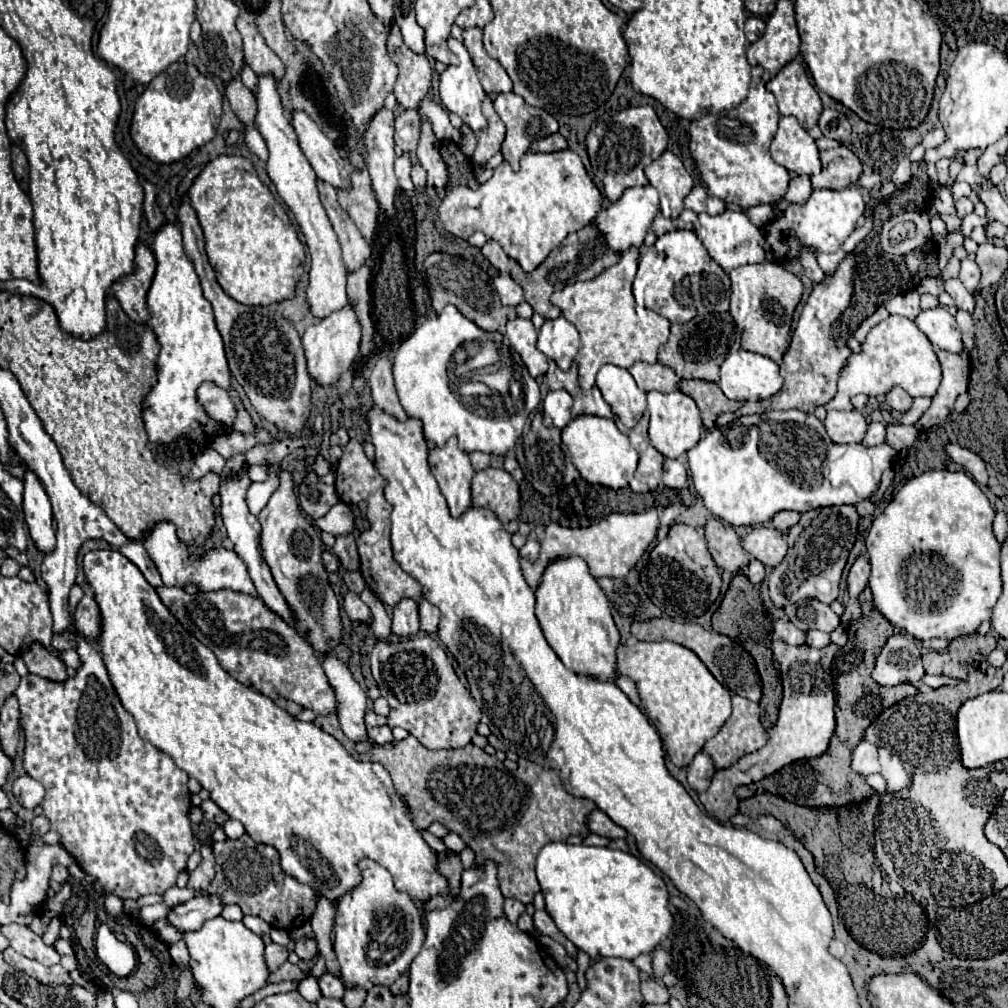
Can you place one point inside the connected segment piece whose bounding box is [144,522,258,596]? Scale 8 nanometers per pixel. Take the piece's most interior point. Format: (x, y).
(220, 569)

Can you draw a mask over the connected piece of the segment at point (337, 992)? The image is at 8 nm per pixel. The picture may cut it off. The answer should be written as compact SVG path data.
M326 972L326 974L322 974L322 976L318 978L318 984L320 984L322 996L342 1000L342 996L344 996L344 986L342 986L342 982L340 982L340 978L338 978L338 976L334 976L334 974Z

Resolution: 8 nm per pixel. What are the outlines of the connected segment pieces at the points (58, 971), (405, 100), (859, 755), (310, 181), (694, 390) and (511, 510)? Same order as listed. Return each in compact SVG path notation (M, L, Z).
M12 948L4 950L4 960L8 964L12 964L14 968L18 968L18 970L34 976L34 978L38 978L42 984L72 984L68 972L60 964L56 964L56 966L44 966L44 964L40 964L36 960L30 960L30 958L18 954Z
M396 22L390 24L388 28L388 54L398 66L398 80L394 84L394 96L404 108L418 108L420 102L424 100L430 80L432 80L432 68L430 62L424 54L412 52L400 36L400 28Z
M862 740L852 752L852 768L862 776L878 772L880 762L878 762L878 752L876 750L878 750L876 744L872 744L868 740Z
M262 74L258 76L258 86L254 90L256 96L256 118L254 126L262 134L270 158L268 158L268 176L274 182L280 198L286 202L286 206L294 212L300 230L306 238L308 252L312 258L312 268L310 268L310 284L308 284L308 304L310 310L316 318L324 318L332 314L336 308L342 308L348 298L346 298L346 266L342 262L342 252L338 244L338 236L328 224L328 214L324 212L324 206L318 196L316 188L316 174L308 160L304 160L304 154L300 152L296 144L296 134L292 132L290 120L284 116L284 108L280 104L280 96L276 92L276 80L272 74Z
M680 380L680 390L694 398L702 412L702 422L706 428L712 428L716 418L724 412L736 412L740 410L740 402L734 402L724 396L724 392L714 384L706 380Z
M486 468L472 478L472 504L496 512L502 524L516 520L520 492L516 480L504 468Z

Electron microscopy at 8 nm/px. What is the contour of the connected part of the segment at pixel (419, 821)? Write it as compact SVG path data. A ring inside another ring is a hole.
M334 712L316 716L314 724L340 740L354 758L384 764L390 770L396 792L406 798L418 828L428 828L438 820L450 832L460 834L466 846L476 850L478 860L494 860L498 864L500 890L506 898L528 904L540 892L534 862L544 844L566 840L568 836L586 838L590 834L586 818L596 804L568 794L560 782L560 770L548 770L520 758L518 770L512 774L496 756L488 756L474 744L460 750L428 750L414 736L394 742L394 748L372 746L370 752L360 754L354 742L340 730Z

